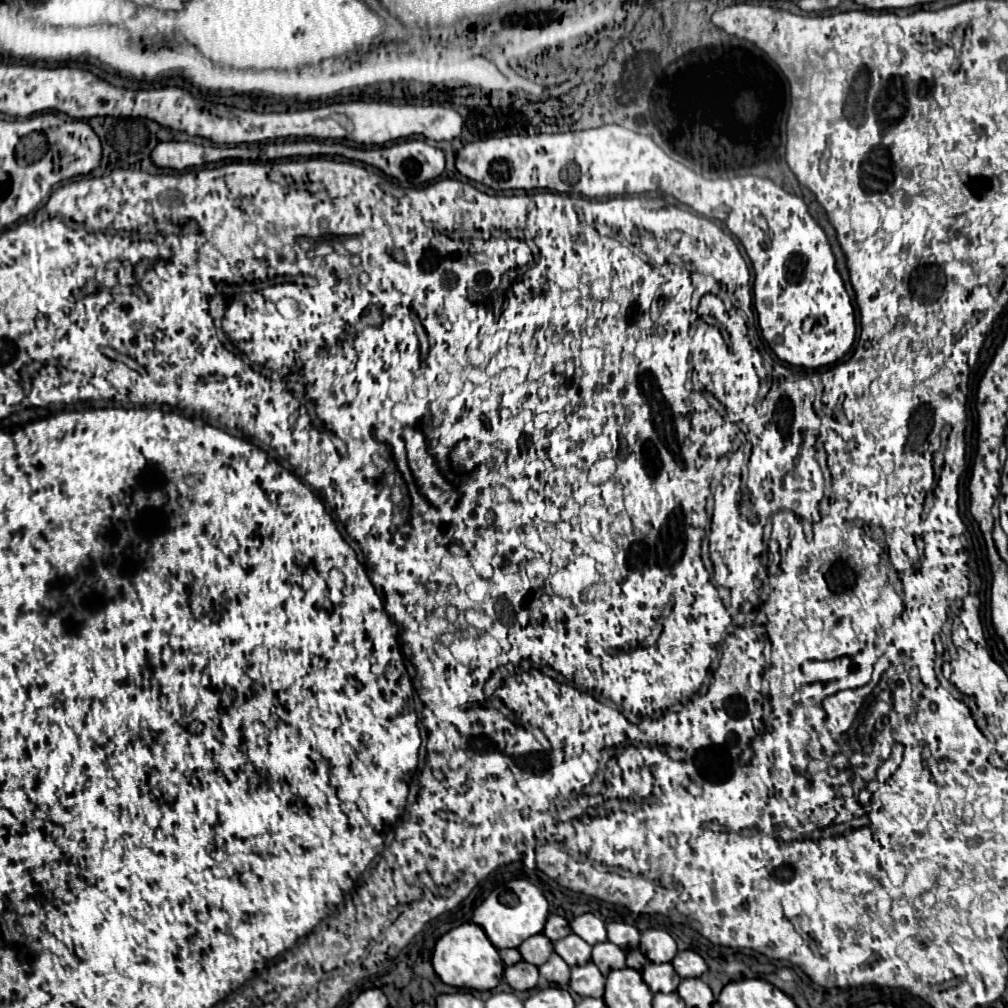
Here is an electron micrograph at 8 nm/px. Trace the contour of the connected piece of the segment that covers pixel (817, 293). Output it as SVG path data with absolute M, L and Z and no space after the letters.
M606 124L600 128L590 128L580 132L509 134L502 138L470 142L462 146L462 150L456 154L456 168L462 176L474 182L482 182L492 190L554 190L566 194L584 194L588 198L642 194L654 190L672 194L678 202L690 206L698 214L706 218L722 220L744 246L748 258L752 260L752 268L756 272L753 297L754 308L758 312L758 324L762 328L762 336L770 344L778 359L792 366L804 366L804 368L825 366L826 371L826 364L840 360L852 348L852 344L854 350L858 343L861 332L860 315L849 272L846 276L848 278L846 284L846 280L840 278L842 272L839 272L840 274L836 272L838 260L834 260L828 238L820 228L820 224L810 216L804 200L796 194L782 190L768 178L734 176L734 178L708 180L692 172L684 164L672 160L660 146L654 144L652 138L636 134L618 124Z

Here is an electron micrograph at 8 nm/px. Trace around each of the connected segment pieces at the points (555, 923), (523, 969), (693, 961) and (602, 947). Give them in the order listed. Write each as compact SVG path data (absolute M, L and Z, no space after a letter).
M550 914L550 916L548 916L548 922L546 922L546 928L544 928L544 934L546 934L552 942L556 942L556 940L568 936L570 932L572 932L572 930L570 930L570 924L568 924L566 918L556 916L556 914Z
M520 960L514 966L508 966L504 970L504 976L514 990L530 990L538 984L538 968L524 960Z
M684 950L678 952L672 960L676 972L680 974L680 978L690 978L690 976L702 976L704 972L708 972L706 962L702 960L700 954L696 954L694 950Z
M606 940L592 948L592 962L598 966L598 970L604 976L608 976L610 970L626 966L626 952L622 952L622 948Z

